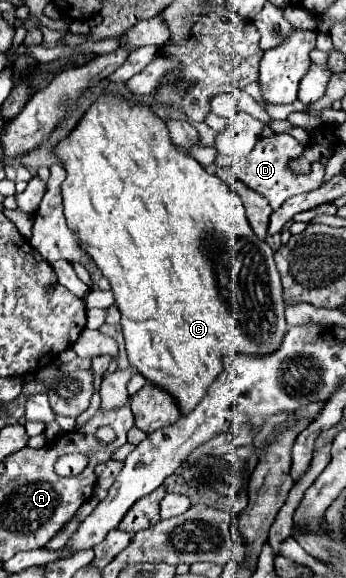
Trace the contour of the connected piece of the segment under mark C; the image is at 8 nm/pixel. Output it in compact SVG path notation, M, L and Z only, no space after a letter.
M104 95L98 97L92 109L82 117L78 127L64 139L54 153L62 161L62 165L68 171L66 181L62 183L62 197L64 197L64 215L72 229L76 229L82 247L86 253L94 259L102 275L110 281L112 293L116 297L116 307L122 313L122 333L126 341L126 355L130 365L146 377L152 385L158 389L174 395L174 401L180 407L180 413L190 413L200 399L206 395L208 385L224 371L224 359L230 355L270 355L280 349L282 339L288 331L288 325L284 321L284 297L282 297L282 281L280 273L274 265L274 253L268 247L266 241L258 239L254 231L248 225L248 219L244 215L244 205L236 193L228 189L226 183L222 183L216 175L210 175L196 159L180 151L170 143L170 135L166 129L166 123L160 121L146 105L134 105L128 103L116 95Z

